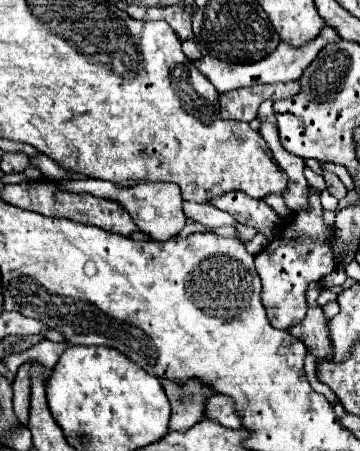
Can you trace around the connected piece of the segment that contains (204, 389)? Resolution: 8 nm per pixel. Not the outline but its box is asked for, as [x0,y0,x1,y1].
[161,378,217,430]

